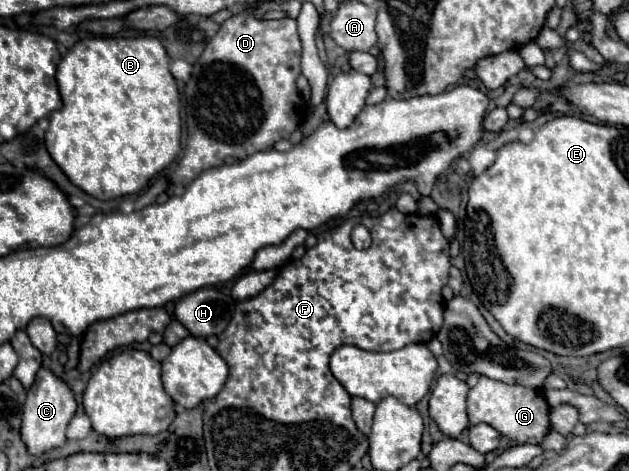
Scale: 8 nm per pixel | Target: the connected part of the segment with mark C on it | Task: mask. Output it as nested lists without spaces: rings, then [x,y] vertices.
[[[41,367],[37,371],[35,383],[27,389],[27,401],[23,407],[21,439],[25,441],[29,453],[41,455],[53,447],[61,447],[67,441],[65,431],[67,431],[71,417],[75,415],[75,409],[77,409],[77,401],[75,401],[71,387],[61,377],[57,377],[51,369]]]

